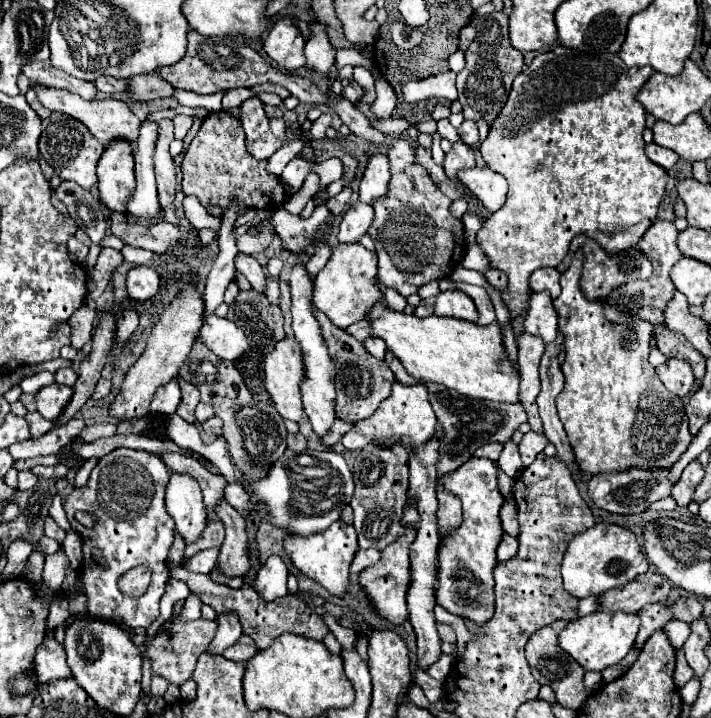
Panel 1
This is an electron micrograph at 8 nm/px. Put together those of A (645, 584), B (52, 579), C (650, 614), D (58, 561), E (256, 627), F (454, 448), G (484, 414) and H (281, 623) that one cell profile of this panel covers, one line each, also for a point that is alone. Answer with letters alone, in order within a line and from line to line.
A
B D
C
E H
F G

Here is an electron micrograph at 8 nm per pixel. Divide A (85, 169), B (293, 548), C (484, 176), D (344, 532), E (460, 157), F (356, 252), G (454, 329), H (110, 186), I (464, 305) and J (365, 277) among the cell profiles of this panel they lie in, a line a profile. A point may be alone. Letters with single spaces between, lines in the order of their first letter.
A
B D
C
E
F J
G
H
I

